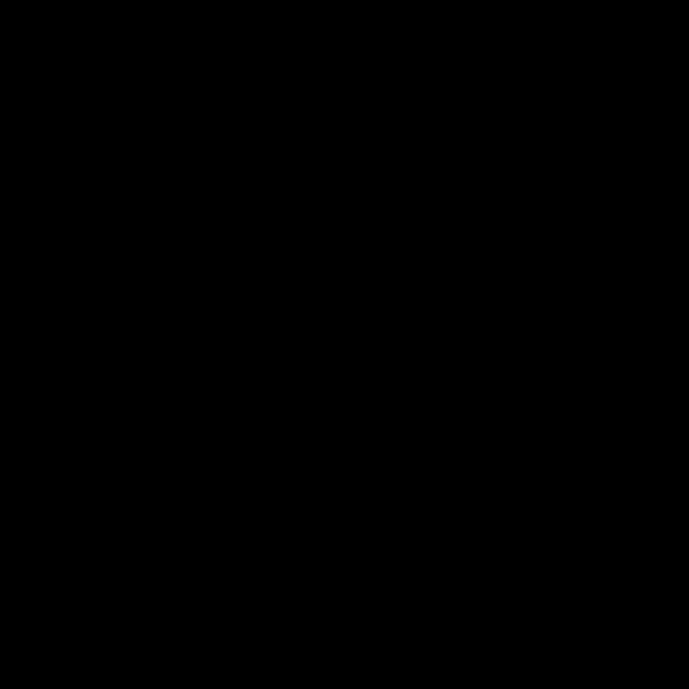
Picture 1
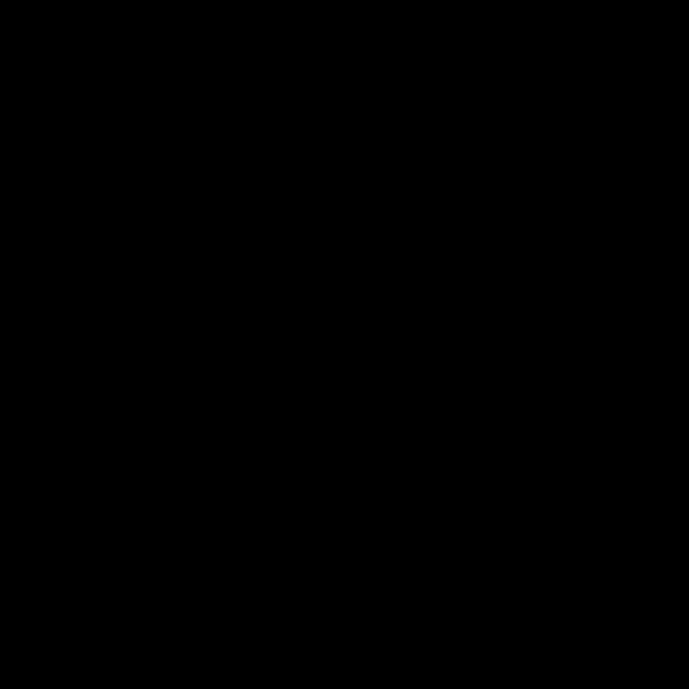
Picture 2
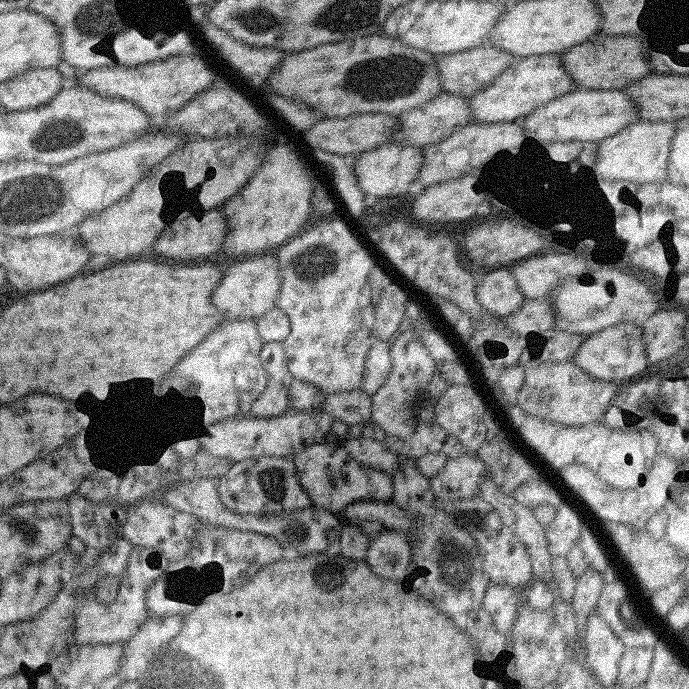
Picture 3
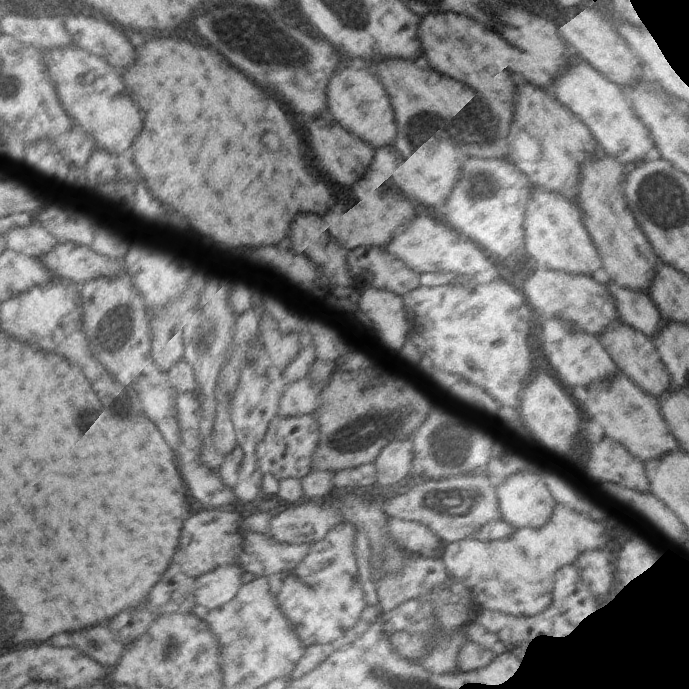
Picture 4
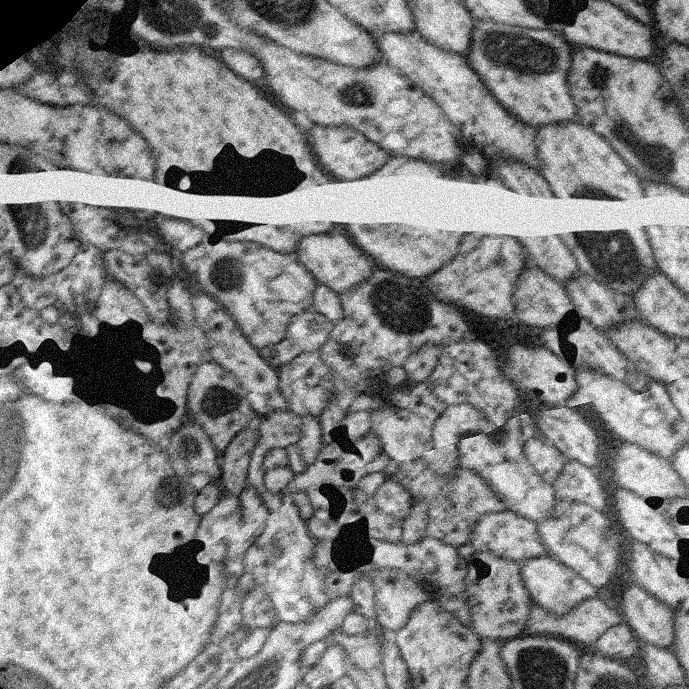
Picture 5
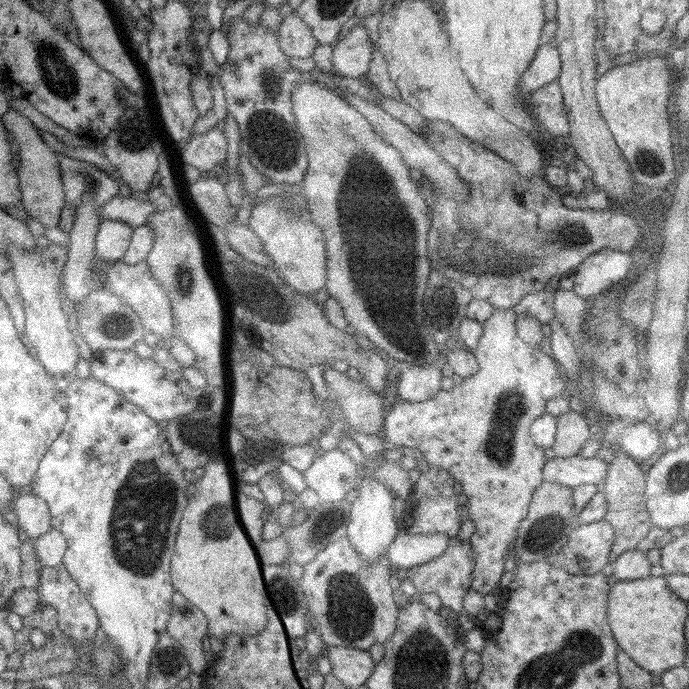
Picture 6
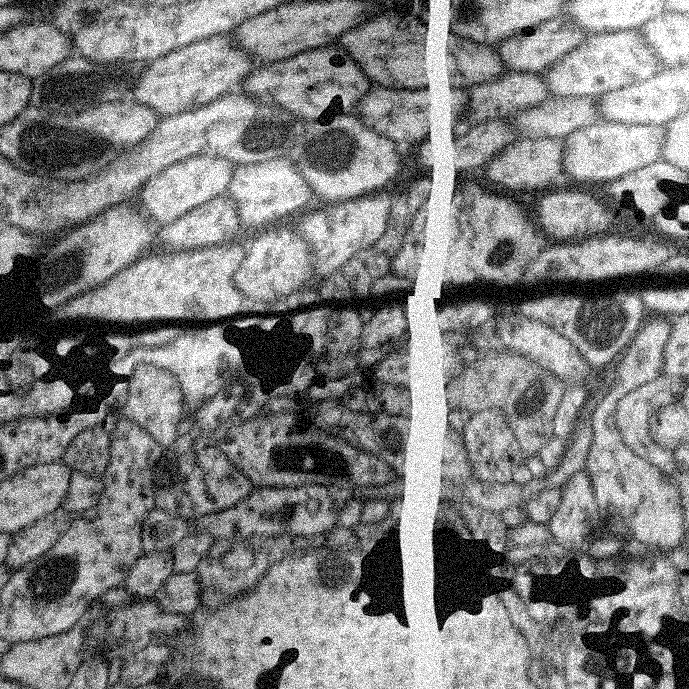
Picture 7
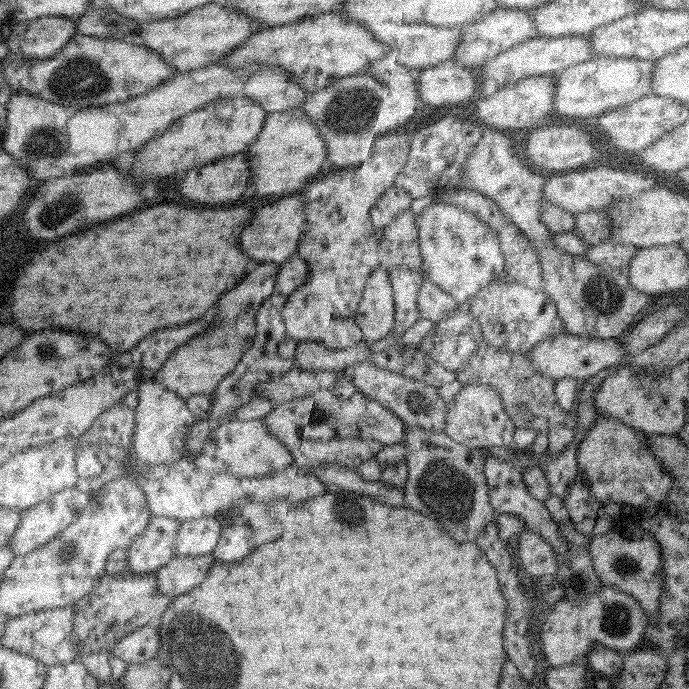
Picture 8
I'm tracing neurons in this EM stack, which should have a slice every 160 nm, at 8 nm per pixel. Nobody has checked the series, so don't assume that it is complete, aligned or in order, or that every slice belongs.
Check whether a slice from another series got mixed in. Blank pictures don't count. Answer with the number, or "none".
6

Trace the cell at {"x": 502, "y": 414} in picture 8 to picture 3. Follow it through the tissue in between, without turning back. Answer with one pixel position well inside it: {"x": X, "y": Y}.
{"x": 461, "y": 480}

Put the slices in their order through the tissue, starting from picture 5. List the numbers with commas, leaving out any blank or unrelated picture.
5, 3, 8, 7, 4

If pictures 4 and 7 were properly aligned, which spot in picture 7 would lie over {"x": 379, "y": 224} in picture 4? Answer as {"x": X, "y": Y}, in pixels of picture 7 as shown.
{"x": 314, "y": 239}

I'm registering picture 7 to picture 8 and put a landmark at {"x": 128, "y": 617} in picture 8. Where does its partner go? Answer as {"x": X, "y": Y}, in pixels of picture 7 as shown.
{"x": 104, "y": 647}

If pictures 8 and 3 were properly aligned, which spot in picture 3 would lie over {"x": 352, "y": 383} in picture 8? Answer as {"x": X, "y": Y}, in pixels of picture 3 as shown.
{"x": 347, "y": 452}

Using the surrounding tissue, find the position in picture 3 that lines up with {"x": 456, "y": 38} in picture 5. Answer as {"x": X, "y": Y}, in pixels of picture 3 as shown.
{"x": 158, "y": 87}

